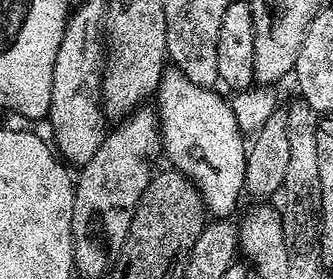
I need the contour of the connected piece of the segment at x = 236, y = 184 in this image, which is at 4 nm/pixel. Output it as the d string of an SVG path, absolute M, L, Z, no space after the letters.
M178 69L164 70L157 92L157 114L161 147L171 158L170 166L194 181L212 216L227 217L238 205L239 194L244 194L249 151L245 145L243 148L245 135L235 120L230 102L217 92L189 81Z

